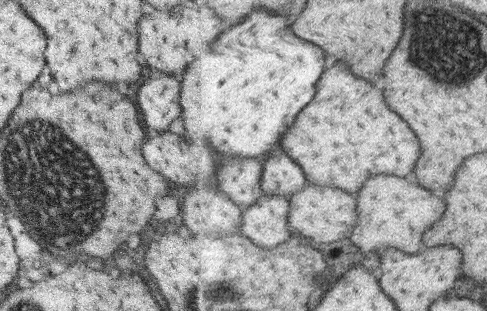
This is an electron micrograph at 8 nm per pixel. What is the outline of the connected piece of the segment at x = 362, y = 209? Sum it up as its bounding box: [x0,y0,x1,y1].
[348,175,447,253]

